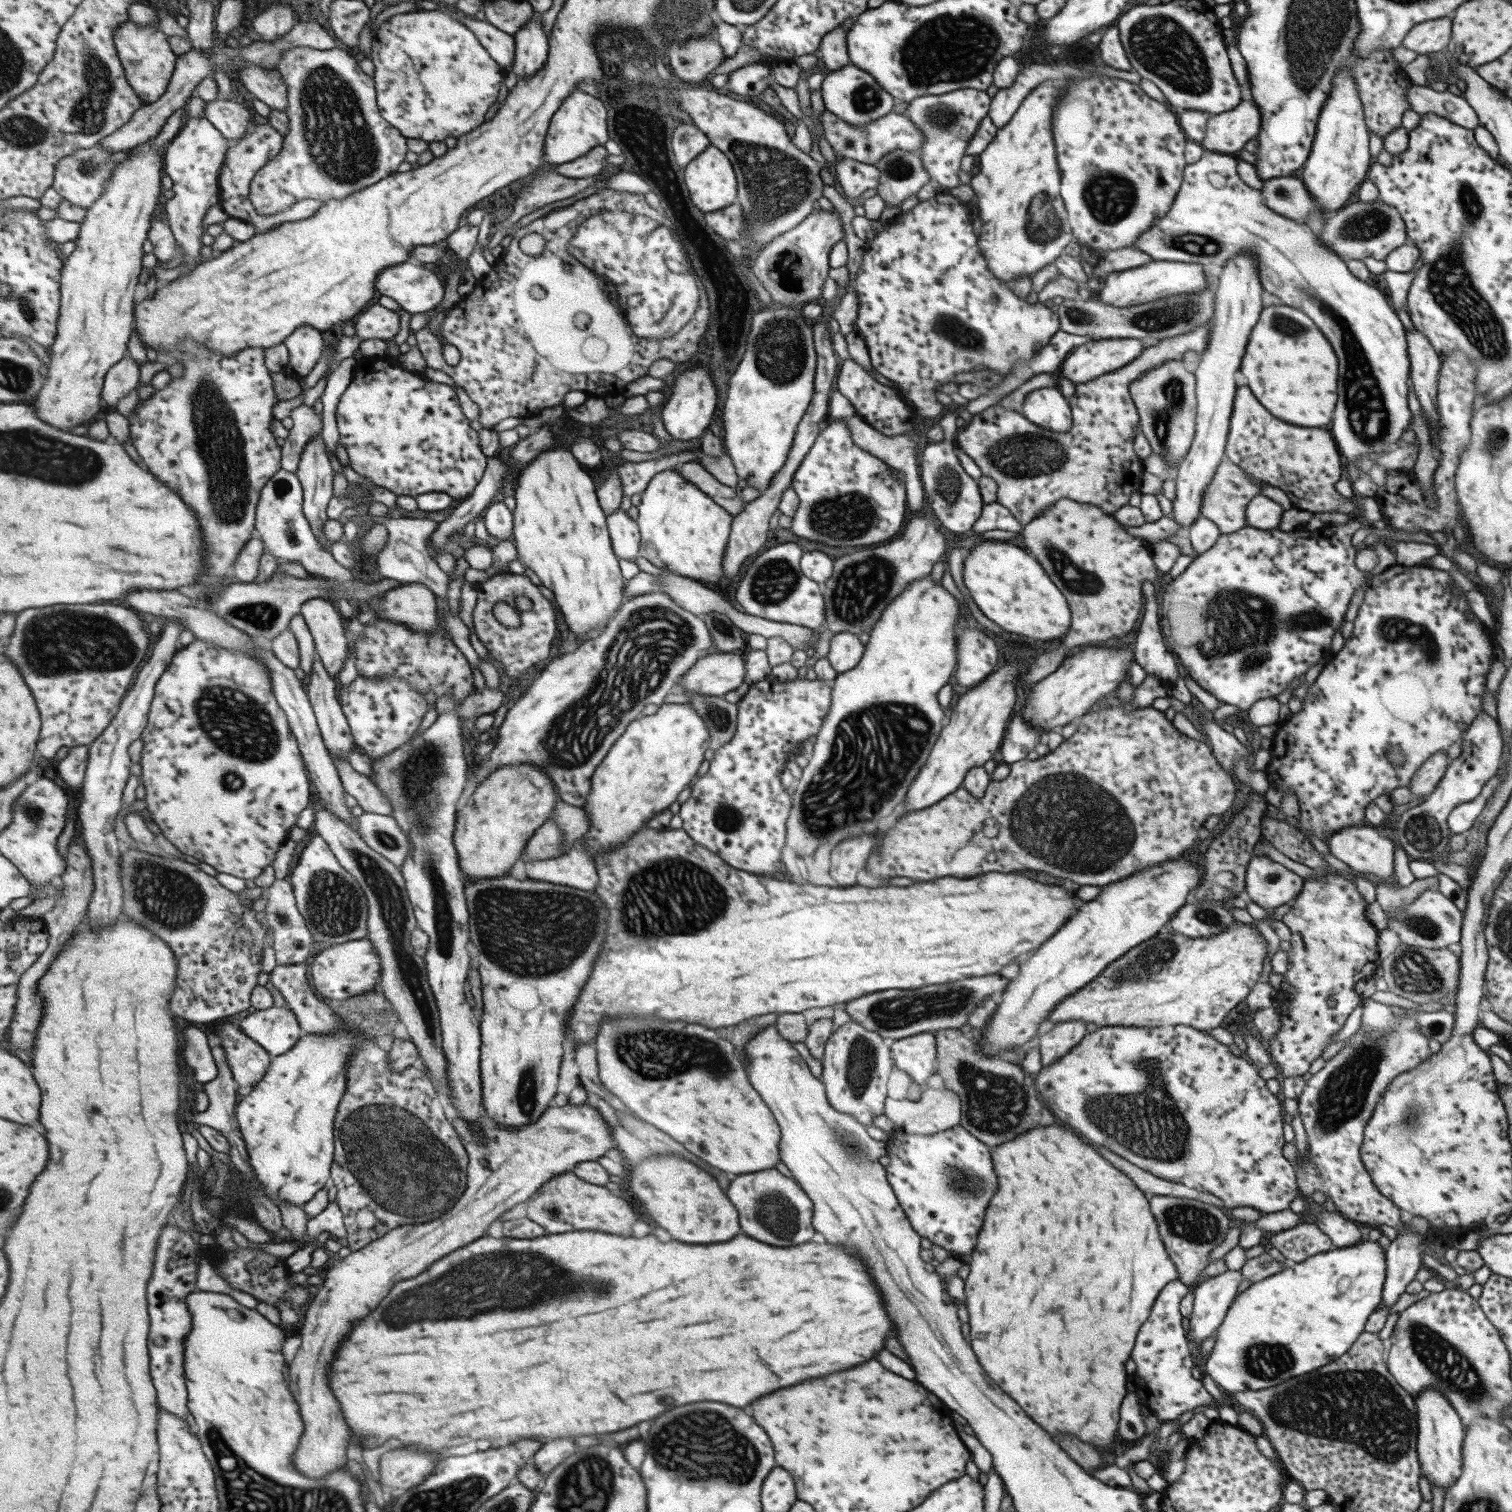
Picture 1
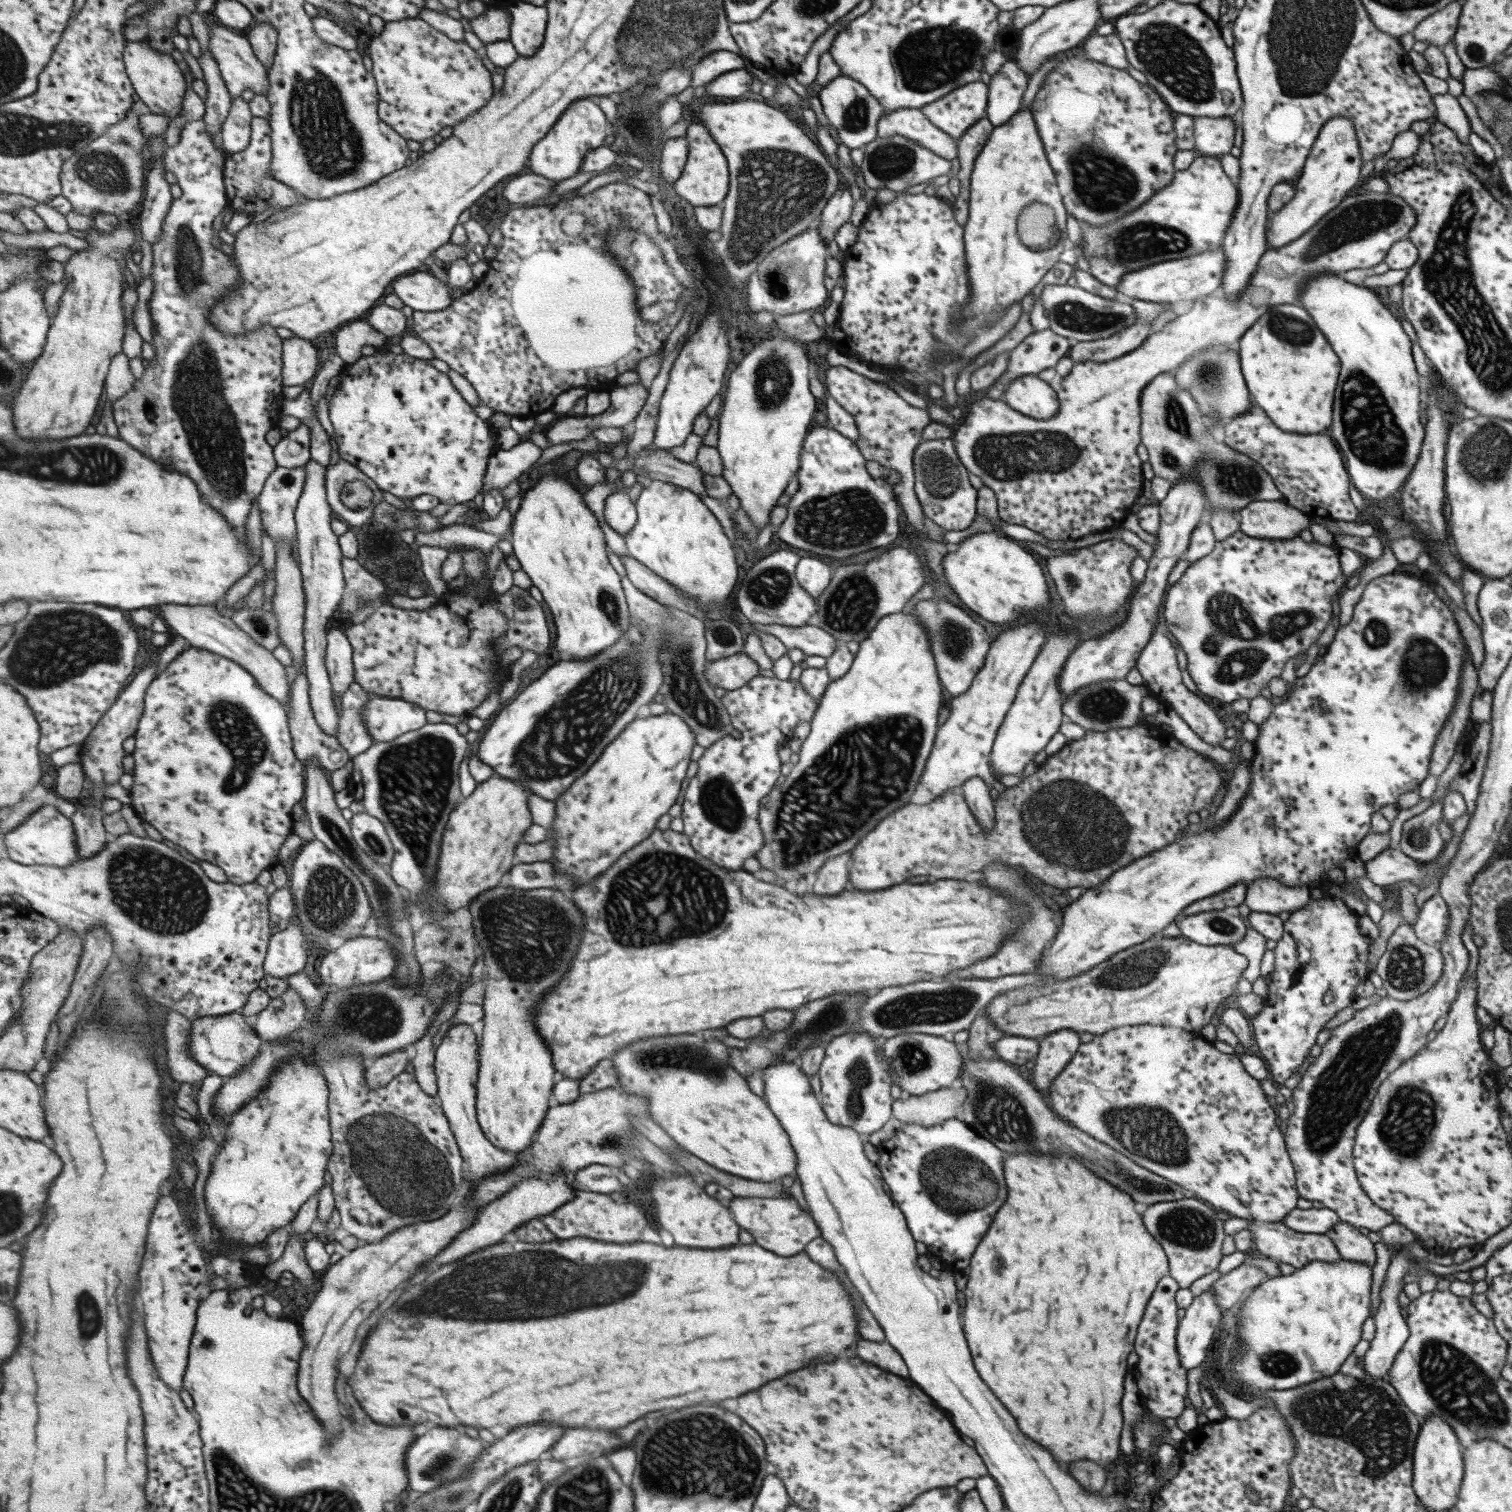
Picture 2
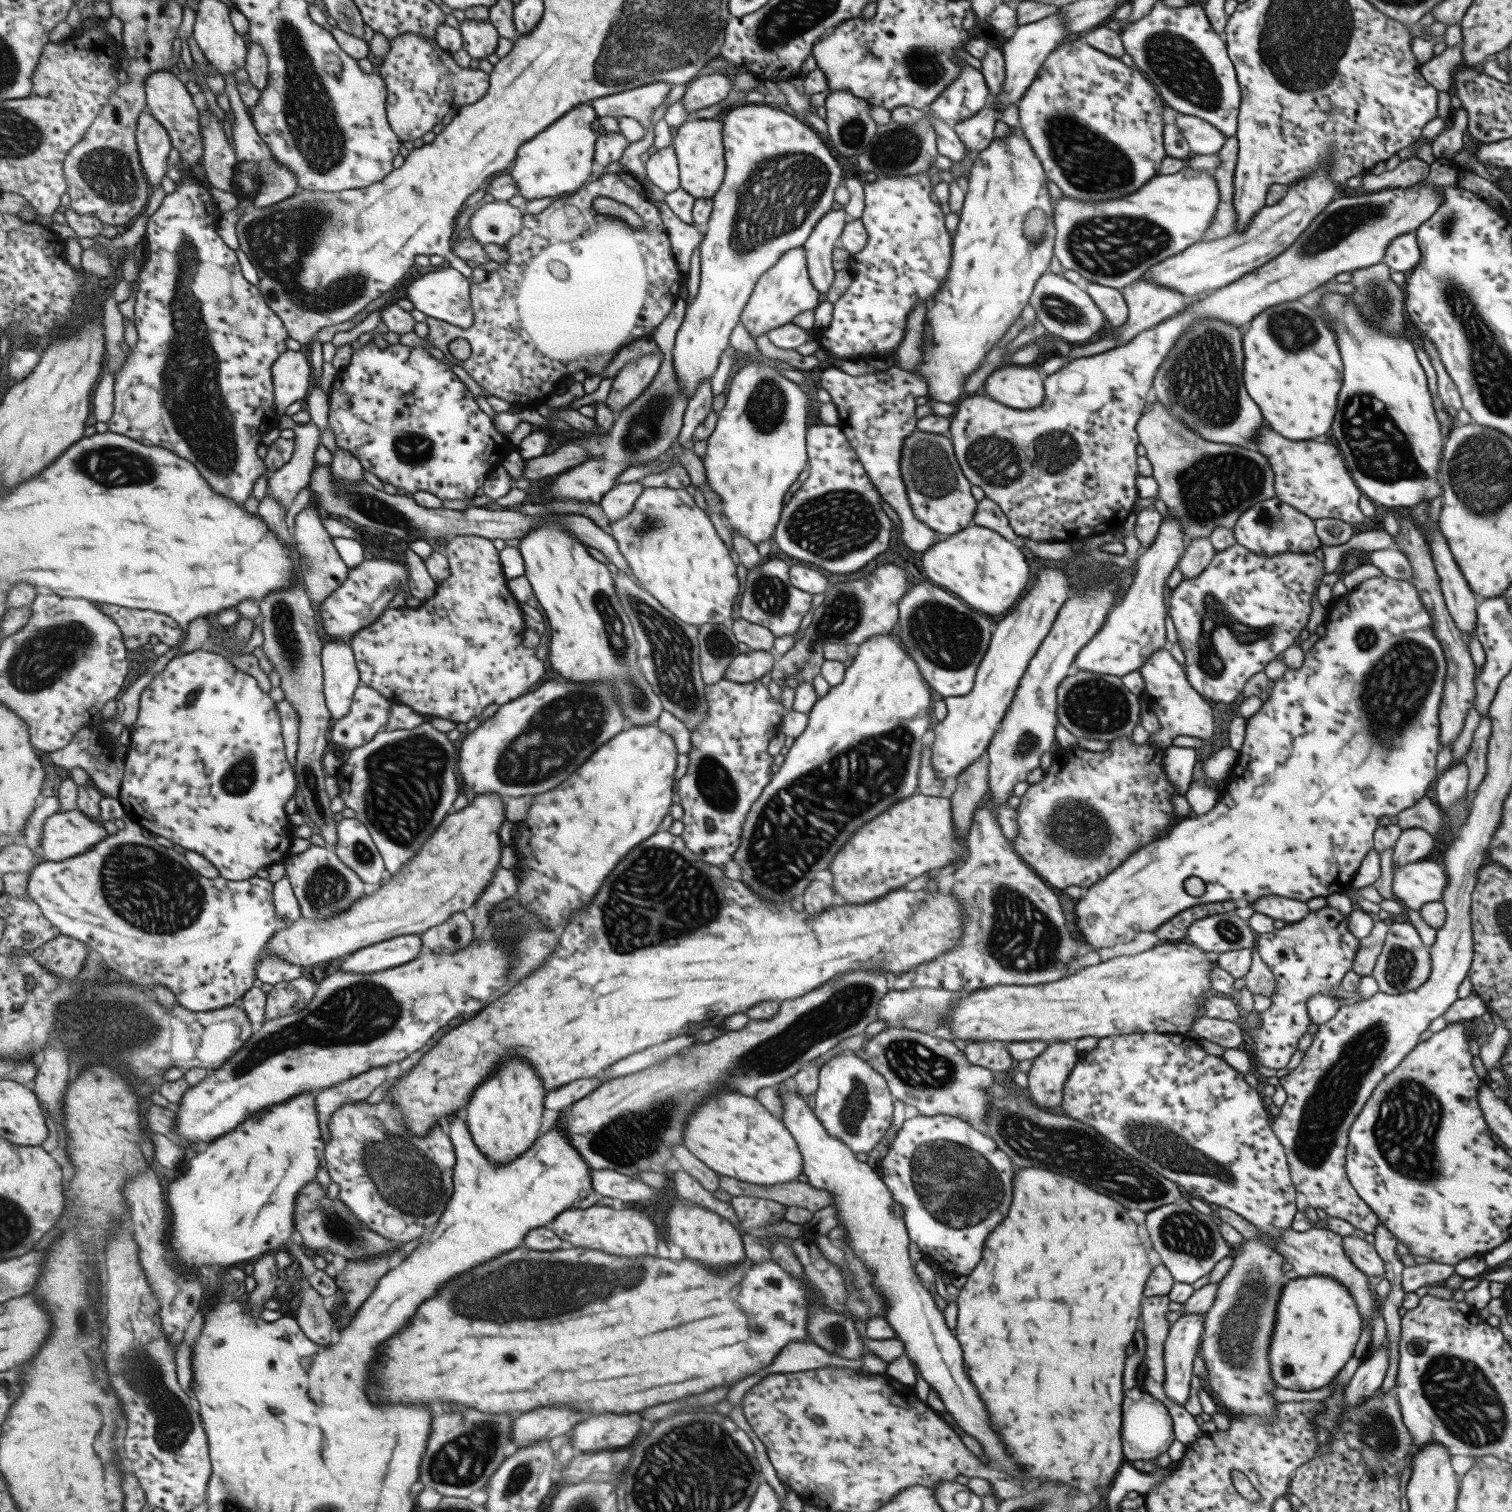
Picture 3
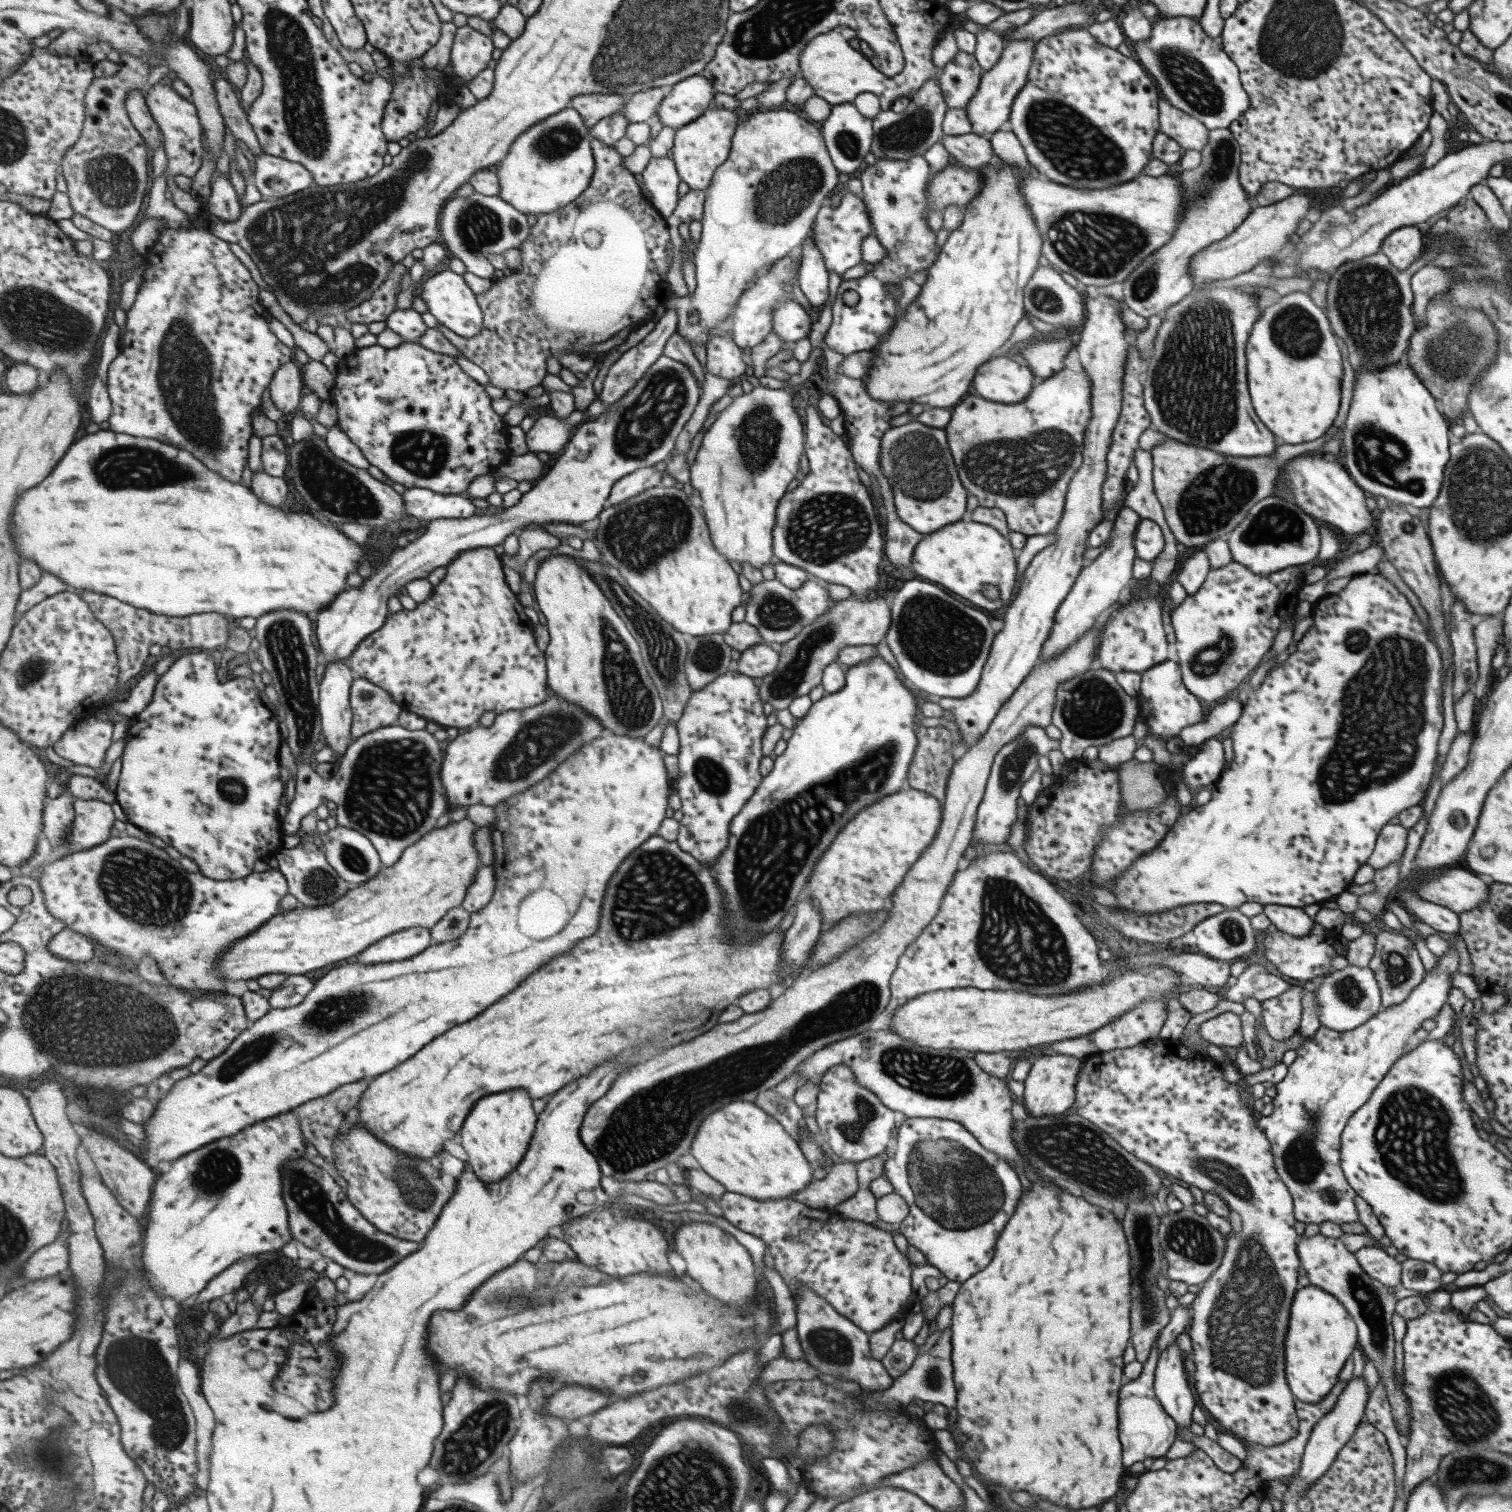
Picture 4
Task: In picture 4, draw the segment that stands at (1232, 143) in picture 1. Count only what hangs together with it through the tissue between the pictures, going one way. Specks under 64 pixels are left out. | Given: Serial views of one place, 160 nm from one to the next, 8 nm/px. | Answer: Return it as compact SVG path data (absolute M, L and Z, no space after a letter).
M1162 97L1158 101L1159 132L1179 144L1182 150L1201 151L1207 143L1208 128L1196 118L1171 106Z

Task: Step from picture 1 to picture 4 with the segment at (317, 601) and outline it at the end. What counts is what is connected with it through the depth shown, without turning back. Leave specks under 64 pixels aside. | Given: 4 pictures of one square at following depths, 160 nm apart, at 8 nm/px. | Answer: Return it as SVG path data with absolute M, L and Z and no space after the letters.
M345 662L326 665L320 682L319 708L327 746L339 760L353 741L351 728L354 721L351 690L353 672Z

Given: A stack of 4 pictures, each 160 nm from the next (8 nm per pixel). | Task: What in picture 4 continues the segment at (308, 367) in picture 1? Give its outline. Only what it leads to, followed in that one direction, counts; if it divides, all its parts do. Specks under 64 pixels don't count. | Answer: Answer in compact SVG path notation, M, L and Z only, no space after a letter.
M293 360L277 369L269 391L275 406L285 415L297 411L308 392L301 365Z

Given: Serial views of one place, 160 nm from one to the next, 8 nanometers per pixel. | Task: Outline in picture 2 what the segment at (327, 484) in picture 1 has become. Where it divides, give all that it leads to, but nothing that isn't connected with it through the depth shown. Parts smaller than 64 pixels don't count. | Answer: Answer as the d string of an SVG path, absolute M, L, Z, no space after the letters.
M311 459L306 465L306 481L302 497L298 500L296 521L298 530L299 564L304 576L306 592L306 620L304 624L306 649L306 675L310 683L310 703L319 726L329 735L335 737L340 725L338 700L333 698L333 686L326 665L328 632L330 616L335 616L346 591L343 559L344 547L340 536L332 529L333 515L328 501L327 473L328 467Z

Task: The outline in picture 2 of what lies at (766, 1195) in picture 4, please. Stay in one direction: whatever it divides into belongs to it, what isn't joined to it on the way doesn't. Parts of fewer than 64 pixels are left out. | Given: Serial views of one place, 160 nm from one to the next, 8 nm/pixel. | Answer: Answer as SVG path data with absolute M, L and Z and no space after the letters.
M677 1034L677 1036L657 1036L657 1038L647 1038L647 1040L639 1040L639 1042L633 1042L629 1044L627 1048L619 1050L613 1058L615 1062L614 1066L617 1070L618 1083L620 1086L630 1092L630 1094L636 1094L637 1097L647 1097L649 1099L649 1111L651 1111L651 1118L657 1122L663 1129L673 1136L677 1140L677 1144L687 1150L689 1154L701 1158L703 1162L707 1162L709 1166L717 1168L717 1170L723 1170L723 1172L731 1172L733 1176L737 1176L742 1179L769 1183L779 1182L783 1176L795 1176L795 1156L793 1149L788 1141L788 1136L785 1134L775 1116L769 1111L764 1100L761 1100L759 1096L753 1094L752 1090L749 1090L746 1080L730 1065L730 1056L728 1055L728 1049L717 1039L703 1039L697 1034Z

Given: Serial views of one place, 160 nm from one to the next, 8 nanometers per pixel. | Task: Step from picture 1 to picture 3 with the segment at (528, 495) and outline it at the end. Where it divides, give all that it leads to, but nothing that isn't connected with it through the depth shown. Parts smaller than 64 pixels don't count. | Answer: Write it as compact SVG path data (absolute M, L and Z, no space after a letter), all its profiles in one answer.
M559 521L530 530L517 548L524 558L525 576L551 626L548 659L552 668L571 682L615 682L630 725L655 724L664 703L637 664L639 642L620 599L615 575L603 562L593 558L587 545Z

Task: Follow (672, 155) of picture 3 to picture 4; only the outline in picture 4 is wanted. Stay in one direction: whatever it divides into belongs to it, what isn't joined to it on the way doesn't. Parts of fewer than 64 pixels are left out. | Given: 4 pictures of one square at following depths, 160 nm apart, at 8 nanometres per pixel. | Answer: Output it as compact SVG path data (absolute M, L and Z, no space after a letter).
M670 157L652 158L642 177L653 206L668 220L677 209L679 179L675 161Z

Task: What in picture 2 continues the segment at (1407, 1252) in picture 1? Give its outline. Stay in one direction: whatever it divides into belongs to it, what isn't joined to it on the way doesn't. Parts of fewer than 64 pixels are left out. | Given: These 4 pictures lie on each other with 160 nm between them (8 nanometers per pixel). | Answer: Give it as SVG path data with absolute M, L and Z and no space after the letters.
M1398 1252L1390 1256L1384 1280L1380 1285L1379 1305L1377 1309L1373 1310L1371 1315L1374 1319L1375 1333L1373 1339L1370 1341L1369 1348L1362 1357L1362 1365L1364 1366L1365 1374L1369 1378L1375 1378L1375 1380L1379 1380L1383 1375L1388 1374L1395 1354L1397 1354L1397 1351L1408 1337L1408 1328L1405 1319L1399 1313L1400 1306L1397 1303L1397 1296L1402 1291L1402 1286L1404 1285L1403 1276L1408 1274L1407 1266L1409 1266L1409 1262L1412 1262L1412 1257L1408 1254L1404 1255Z

